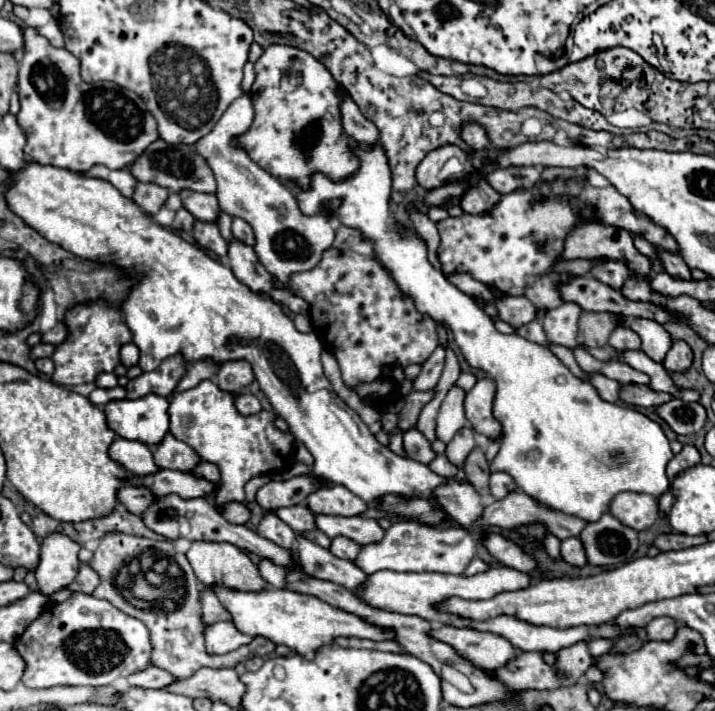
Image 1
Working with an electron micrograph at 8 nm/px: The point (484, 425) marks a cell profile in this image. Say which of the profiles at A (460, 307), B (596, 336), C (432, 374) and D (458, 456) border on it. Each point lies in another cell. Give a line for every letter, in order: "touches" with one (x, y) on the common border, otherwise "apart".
A: touches (492, 402)
B: apart
C: apart
D: touches (472, 428)

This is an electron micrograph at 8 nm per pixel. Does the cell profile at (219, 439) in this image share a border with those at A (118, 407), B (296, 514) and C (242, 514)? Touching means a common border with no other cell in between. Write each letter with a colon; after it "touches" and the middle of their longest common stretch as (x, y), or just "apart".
A: touches (168, 414)
B: apart
C: touches (231, 503)

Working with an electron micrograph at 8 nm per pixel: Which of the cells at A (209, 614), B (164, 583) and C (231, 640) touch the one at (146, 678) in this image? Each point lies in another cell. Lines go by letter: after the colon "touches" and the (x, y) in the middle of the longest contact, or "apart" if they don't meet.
A: apart
B: touches (164, 670)
C: apart

